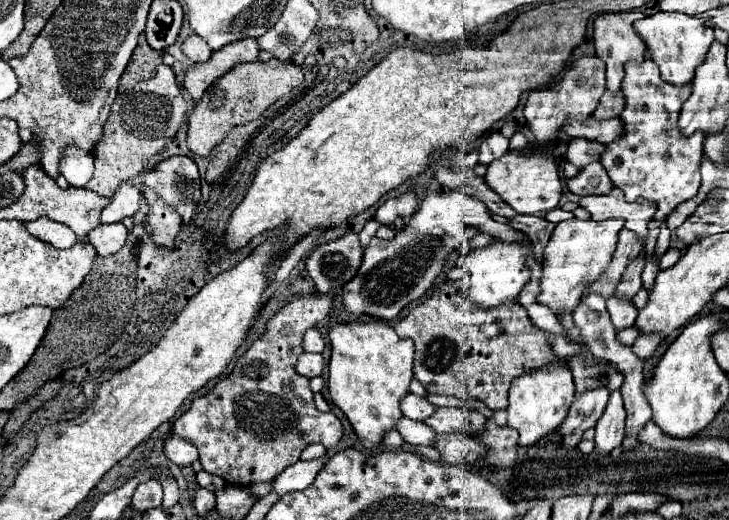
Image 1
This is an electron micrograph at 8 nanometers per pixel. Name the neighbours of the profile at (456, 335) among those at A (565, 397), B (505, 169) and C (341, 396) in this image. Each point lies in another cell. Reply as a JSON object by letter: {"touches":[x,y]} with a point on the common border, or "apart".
{"A":{"touches":[524,374]},"B":"apart","C":{"touches":[413,346]}}

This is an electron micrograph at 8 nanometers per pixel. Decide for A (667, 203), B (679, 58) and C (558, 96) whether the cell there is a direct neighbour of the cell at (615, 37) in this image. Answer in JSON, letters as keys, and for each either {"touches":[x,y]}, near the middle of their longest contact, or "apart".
{"A":{"touches":[624,70]},"B":{"touches":[641,35]},"C":{"touches":[605,69]}}

